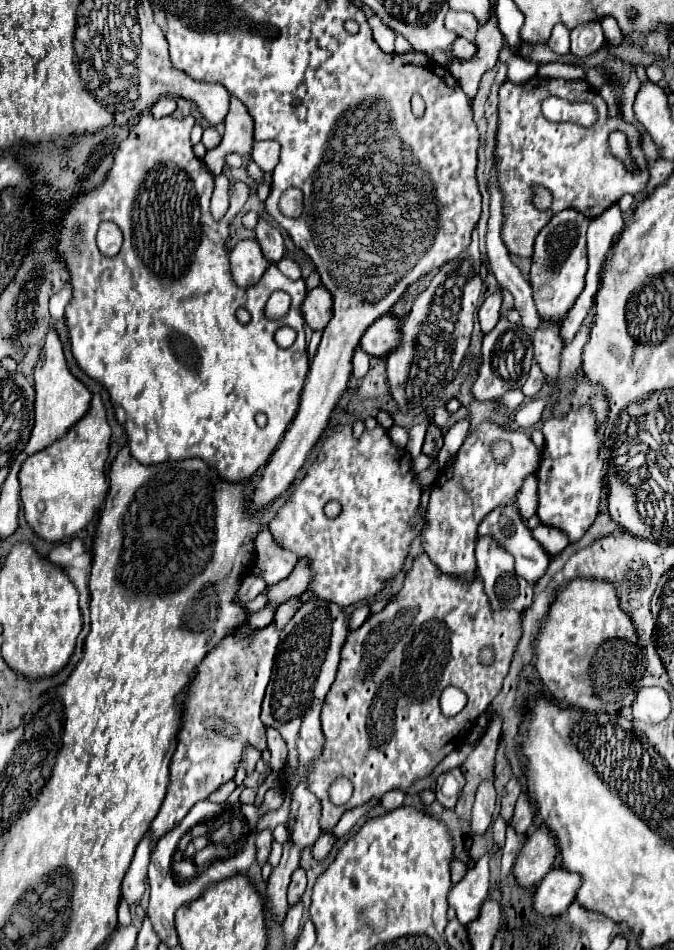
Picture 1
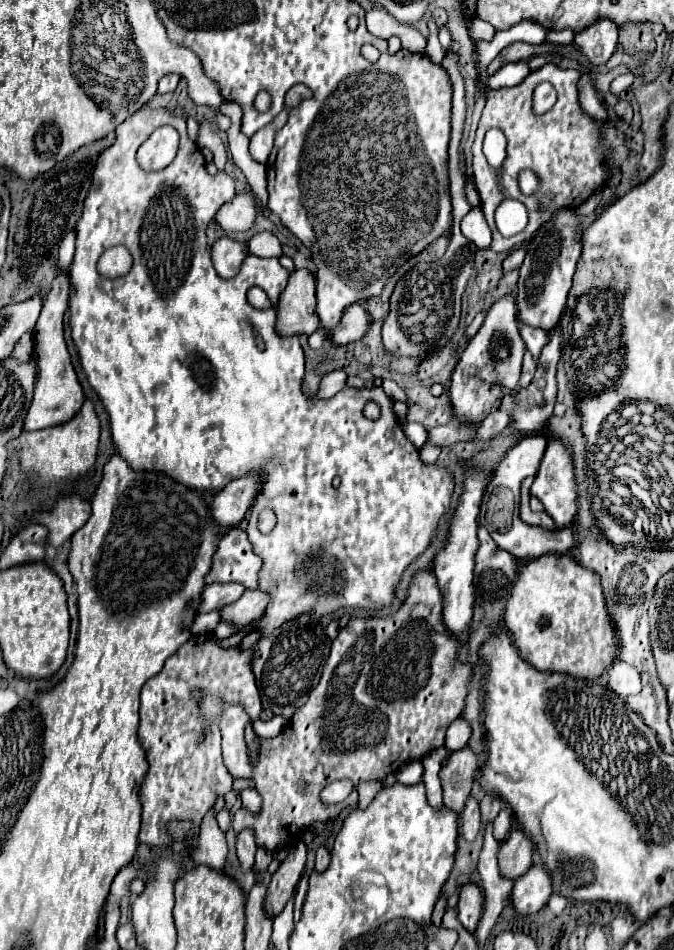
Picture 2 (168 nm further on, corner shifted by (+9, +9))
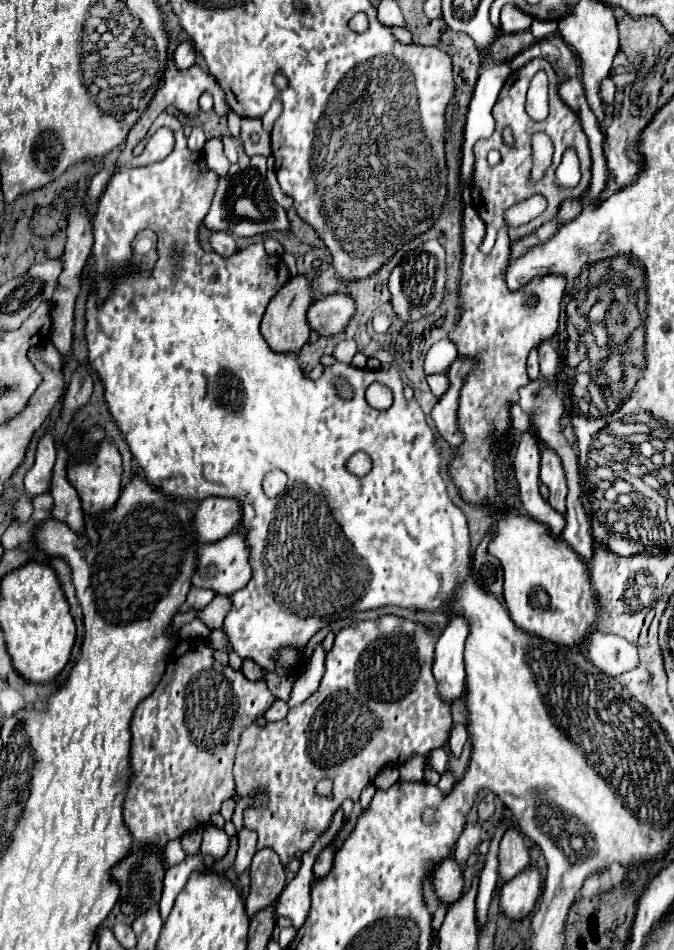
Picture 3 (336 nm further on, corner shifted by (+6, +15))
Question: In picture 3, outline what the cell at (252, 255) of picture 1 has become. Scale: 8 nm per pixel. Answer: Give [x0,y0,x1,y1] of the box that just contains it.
[210,232,236,258]

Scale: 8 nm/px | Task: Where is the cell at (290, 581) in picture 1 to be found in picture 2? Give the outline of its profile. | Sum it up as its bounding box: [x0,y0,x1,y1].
[219,590,269,630]

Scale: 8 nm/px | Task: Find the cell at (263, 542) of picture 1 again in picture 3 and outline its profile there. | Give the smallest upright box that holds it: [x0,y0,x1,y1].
[192,534,252,592]

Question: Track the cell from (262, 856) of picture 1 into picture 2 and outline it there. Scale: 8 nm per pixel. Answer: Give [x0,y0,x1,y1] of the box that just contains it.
[237,830,257,872]

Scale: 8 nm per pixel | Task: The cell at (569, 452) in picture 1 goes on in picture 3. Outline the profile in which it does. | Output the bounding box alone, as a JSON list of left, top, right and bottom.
[540,446,566,514]

